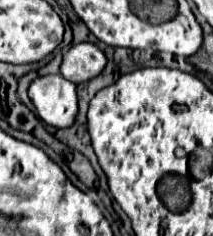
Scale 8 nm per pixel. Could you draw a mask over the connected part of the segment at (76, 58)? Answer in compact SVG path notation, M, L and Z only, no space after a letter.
M89 42L75 44L63 56L61 76L67 78L73 84L89 82L91 78L101 74L105 64L107 64L107 58L105 58L105 54L95 44L89 44Z

